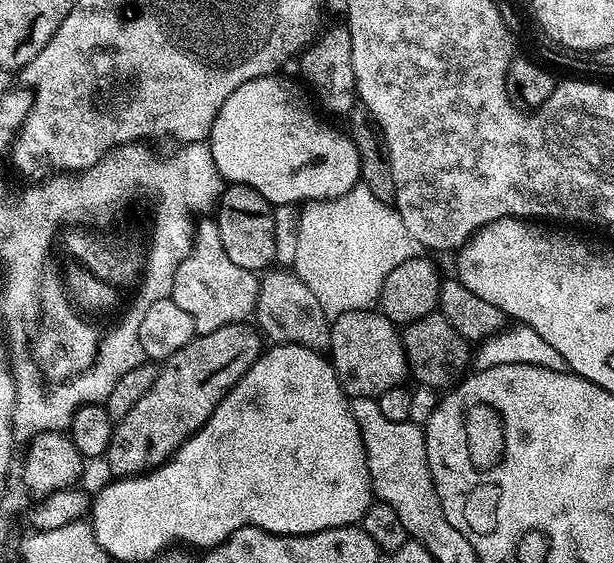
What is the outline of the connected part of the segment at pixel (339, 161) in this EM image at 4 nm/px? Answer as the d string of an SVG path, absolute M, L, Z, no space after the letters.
M275 74L253 78L225 98L225 106L221 106L209 137L213 160L224 181L257 190L272 206L302 206L308 200L332 200L349 194L361 180L359 171L363 164L359 161L358 146L333 125L318 120L316 109L311 109L297 89L279 78Z

